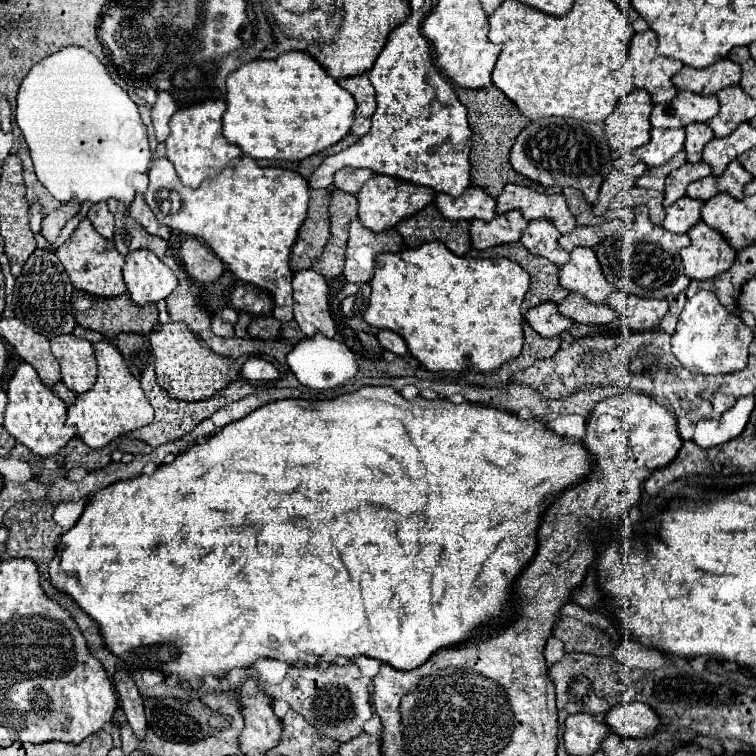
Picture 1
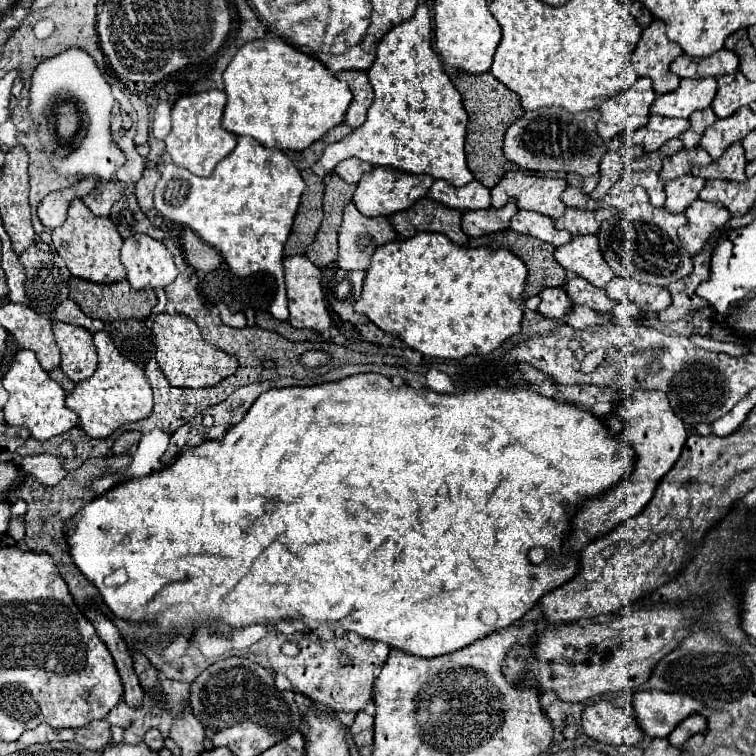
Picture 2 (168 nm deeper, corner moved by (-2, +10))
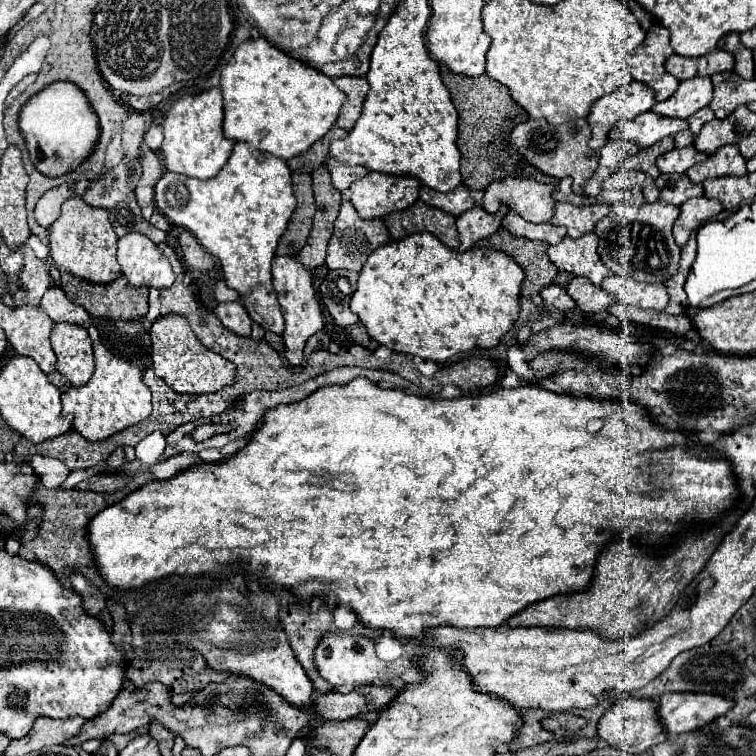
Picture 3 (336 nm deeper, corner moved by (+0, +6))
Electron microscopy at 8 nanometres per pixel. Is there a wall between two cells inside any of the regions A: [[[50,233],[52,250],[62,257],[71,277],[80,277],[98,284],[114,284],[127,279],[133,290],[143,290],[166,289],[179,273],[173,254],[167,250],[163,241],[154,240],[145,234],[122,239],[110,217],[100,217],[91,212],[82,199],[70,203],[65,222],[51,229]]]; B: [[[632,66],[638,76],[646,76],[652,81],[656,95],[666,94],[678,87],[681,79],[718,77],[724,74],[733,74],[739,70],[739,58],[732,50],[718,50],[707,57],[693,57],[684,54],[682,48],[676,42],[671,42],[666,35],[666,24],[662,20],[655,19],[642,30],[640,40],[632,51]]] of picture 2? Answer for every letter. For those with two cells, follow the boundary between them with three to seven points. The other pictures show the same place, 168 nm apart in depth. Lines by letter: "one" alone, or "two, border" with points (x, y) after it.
A: two, border (123, 239), (120, 247), (120, 260), (127, 278)
B: two, border (683, 53), (678, 55), (669, 64), (669, 69), (681, 78)

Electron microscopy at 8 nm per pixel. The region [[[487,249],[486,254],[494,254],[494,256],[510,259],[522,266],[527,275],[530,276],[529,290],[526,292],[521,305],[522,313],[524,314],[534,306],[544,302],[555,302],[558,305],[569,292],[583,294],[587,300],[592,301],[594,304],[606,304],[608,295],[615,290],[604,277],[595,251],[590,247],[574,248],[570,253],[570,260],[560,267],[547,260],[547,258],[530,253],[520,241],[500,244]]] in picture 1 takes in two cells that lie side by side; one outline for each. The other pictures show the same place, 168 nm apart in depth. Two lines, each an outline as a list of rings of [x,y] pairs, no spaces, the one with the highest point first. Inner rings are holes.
[[[520,241],[500,244],[487,248],[486,254],[504,257],[518,263],[530,276],[529,290],[521,305],[522,313],[544,302],[555,302],[557,305],[564,300],[569,290],[561,286],[559,266],[529,252]]]
[[[574,248],[570,260],[559,267],[561,286],[569,292],[578,292],[594,304],[606,304],[608,295],[615,289],[602,272],[593,248]]]

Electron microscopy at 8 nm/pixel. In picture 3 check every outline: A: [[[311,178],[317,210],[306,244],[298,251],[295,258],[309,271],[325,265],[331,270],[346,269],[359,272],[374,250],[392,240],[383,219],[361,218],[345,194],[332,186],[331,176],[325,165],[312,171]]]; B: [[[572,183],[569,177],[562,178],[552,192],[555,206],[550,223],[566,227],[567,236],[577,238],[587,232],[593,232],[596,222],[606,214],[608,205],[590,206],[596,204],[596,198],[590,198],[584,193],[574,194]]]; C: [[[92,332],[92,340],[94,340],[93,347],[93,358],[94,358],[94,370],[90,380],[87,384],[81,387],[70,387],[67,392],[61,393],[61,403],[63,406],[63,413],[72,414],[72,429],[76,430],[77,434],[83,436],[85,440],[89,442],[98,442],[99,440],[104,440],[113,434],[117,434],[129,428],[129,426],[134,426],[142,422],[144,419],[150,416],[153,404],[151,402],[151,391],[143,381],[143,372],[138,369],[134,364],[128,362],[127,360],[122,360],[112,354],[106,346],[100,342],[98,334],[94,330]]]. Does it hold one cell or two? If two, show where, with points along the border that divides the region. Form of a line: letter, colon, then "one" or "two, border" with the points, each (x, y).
A: two, border (345, 197), (339, 203), (337, 216), (333, 221), (326, 247), (325, 264)
B: two, border (555, 202), (564, 201), (575, 205), (589, 205)
C: one

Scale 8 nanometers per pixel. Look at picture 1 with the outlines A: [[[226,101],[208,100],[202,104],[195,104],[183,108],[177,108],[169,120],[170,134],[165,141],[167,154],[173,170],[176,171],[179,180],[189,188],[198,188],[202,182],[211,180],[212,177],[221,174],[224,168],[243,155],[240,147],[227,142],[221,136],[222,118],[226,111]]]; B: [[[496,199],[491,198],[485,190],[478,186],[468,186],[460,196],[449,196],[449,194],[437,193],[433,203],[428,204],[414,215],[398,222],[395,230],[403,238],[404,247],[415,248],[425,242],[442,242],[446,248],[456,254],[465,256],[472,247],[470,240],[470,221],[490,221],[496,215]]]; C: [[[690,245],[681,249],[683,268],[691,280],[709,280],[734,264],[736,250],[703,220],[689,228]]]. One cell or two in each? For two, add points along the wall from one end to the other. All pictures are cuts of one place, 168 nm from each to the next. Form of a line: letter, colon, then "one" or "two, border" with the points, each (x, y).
A: one
B: two, border (432, 203), (448, 219), (465, 219), (469, 221)
C: one

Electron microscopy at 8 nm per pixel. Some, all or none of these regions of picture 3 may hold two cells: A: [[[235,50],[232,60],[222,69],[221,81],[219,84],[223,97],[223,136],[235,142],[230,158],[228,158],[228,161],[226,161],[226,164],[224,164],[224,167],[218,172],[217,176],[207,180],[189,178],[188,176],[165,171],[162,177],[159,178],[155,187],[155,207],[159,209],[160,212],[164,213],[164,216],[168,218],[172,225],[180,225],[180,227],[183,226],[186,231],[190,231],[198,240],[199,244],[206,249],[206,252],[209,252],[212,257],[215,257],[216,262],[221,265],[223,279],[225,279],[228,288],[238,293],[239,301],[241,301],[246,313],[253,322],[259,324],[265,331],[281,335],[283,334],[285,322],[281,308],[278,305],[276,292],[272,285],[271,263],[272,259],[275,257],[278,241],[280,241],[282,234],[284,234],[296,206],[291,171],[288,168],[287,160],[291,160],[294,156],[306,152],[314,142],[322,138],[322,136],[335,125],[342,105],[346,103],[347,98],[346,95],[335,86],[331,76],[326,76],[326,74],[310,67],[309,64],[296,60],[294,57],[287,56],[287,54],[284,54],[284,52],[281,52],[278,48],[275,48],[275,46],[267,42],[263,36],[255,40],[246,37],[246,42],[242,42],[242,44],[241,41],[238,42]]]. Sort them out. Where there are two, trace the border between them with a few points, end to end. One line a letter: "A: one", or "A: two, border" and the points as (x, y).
A: two, border (235, 143), (247, 141), (254, 148), (282, 157), (286, 161)

